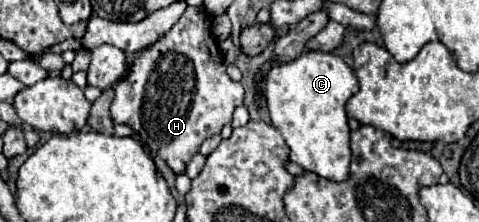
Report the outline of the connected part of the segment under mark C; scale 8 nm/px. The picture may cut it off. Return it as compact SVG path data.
M309 50L295 60L275 64L267 72L265 100L271 124L283 134L291 162L331 182L347 178L351 150L345 104L357 90L359 84L353 70L331 52Z

